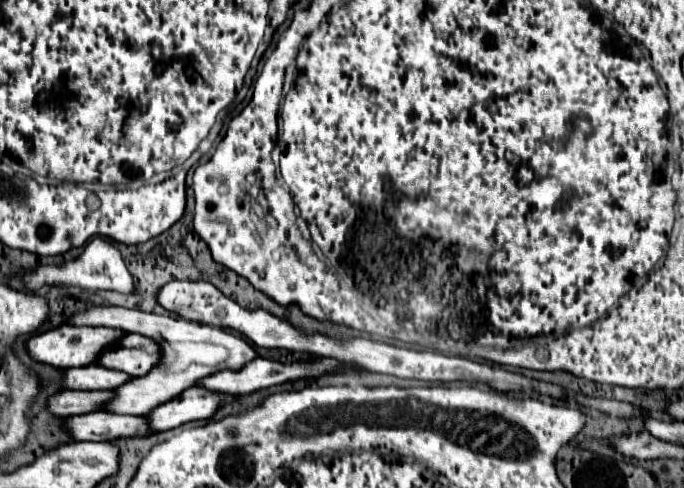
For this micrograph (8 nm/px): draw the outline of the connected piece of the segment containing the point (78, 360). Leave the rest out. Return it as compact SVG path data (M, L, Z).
M62 324L54 330L42 332L42 334L34 334L32 338L26 340L26 350L30 354L32 360L42 362L42 364L50 364L56 368L72 368L72 366L88 366L92 362L96 362L98 354L110 346L110 342L114 342L116 338L120 338L124 332L122 330L114 330L114 328L90 328L90 326L70 326L70 324Z

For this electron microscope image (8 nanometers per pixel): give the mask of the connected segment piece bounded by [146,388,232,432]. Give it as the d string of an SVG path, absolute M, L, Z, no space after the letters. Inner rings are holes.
M188 388L176 398L156 406L156 410L150 410L150 414L146 414L148 428L150 432L164 432L192 420L206 420L220 404L230 400L232 396L226 394L212 394L204 388Z

